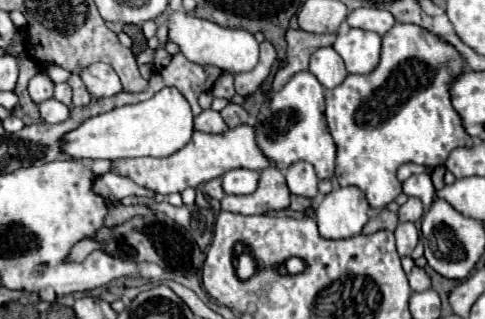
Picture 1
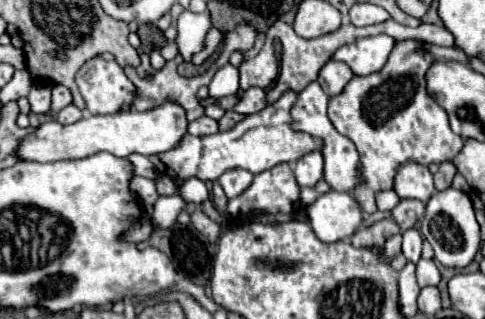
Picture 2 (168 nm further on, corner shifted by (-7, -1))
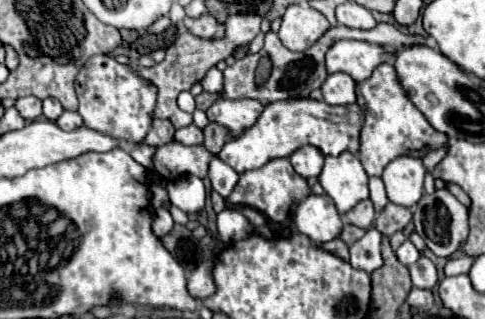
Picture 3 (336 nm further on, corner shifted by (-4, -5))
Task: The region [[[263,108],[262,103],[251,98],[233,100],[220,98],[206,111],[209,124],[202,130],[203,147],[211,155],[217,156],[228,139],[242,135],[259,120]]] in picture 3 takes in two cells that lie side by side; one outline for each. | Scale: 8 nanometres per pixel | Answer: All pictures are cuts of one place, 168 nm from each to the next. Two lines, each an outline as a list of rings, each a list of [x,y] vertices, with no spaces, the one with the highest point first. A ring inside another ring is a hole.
[[[220,98],[207,109],[206,115],[210,123],[227,129],[229,139],[235,139],[259,120],[263,108],[262,103],[251,98]]]
[[[210,123],[203,128],[204,141],[203,147],[213,156],[217,156],[221,152],[221,148],[225,145],[228,138],[227,129],[220,127],[217,123]]]

